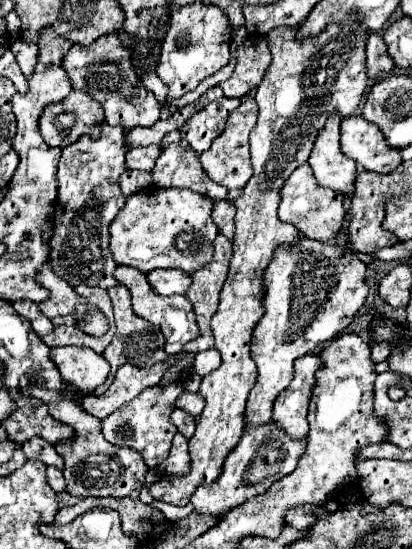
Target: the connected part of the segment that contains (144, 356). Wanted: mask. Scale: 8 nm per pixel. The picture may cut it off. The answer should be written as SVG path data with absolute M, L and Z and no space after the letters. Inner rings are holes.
M116 285L116 287L110 287L108 289L110 293L110 299L112 299L112 307L114 307L114 319L116 319L116 335L112 339L112 343L106 347L106 351L102 353L104 359L110 363L110 375L108 379L94 389L94 393L102 395L112 379L114 379L114 373L120 365L124 363L130 363L130 365L136 365L136 367L152 367L156 363L162 363L162 361L168 361L170 355L164 351L164 335L158 327L154 327L152 323L148 323L146 319L138 317L132 313L132 299L130 299L130 291L124 287L124 285Z

